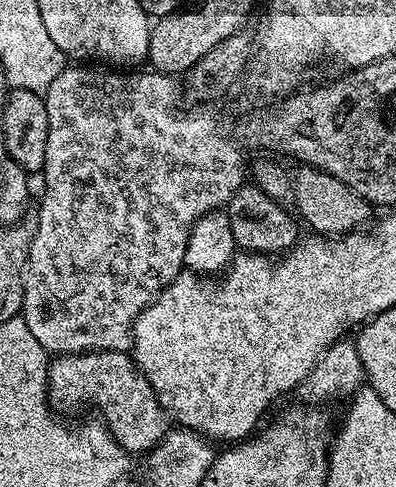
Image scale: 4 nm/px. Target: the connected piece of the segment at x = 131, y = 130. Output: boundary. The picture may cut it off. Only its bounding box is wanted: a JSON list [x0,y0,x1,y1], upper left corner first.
[21,65,248,355]

